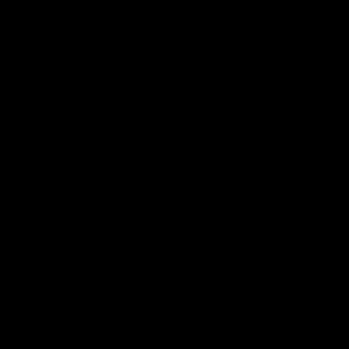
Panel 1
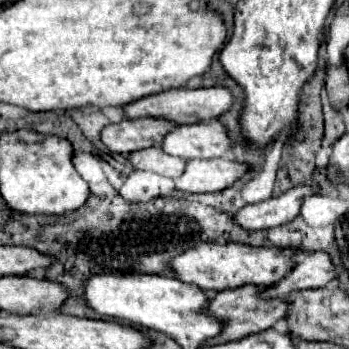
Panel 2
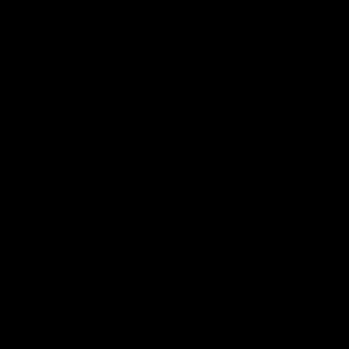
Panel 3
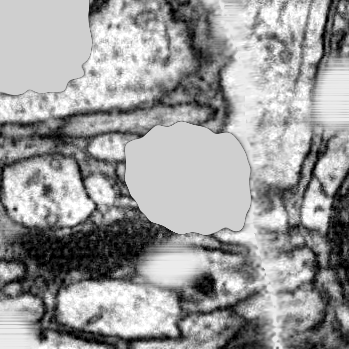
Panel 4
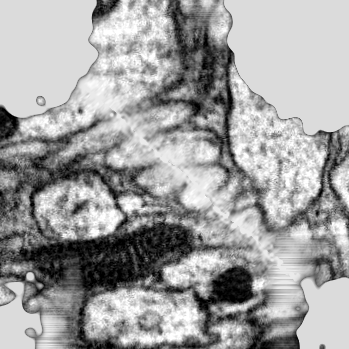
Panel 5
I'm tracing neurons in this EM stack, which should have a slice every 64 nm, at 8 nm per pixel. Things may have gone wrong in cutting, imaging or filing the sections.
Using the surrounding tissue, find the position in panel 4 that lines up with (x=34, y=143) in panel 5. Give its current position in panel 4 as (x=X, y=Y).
(x=9, y=128)

